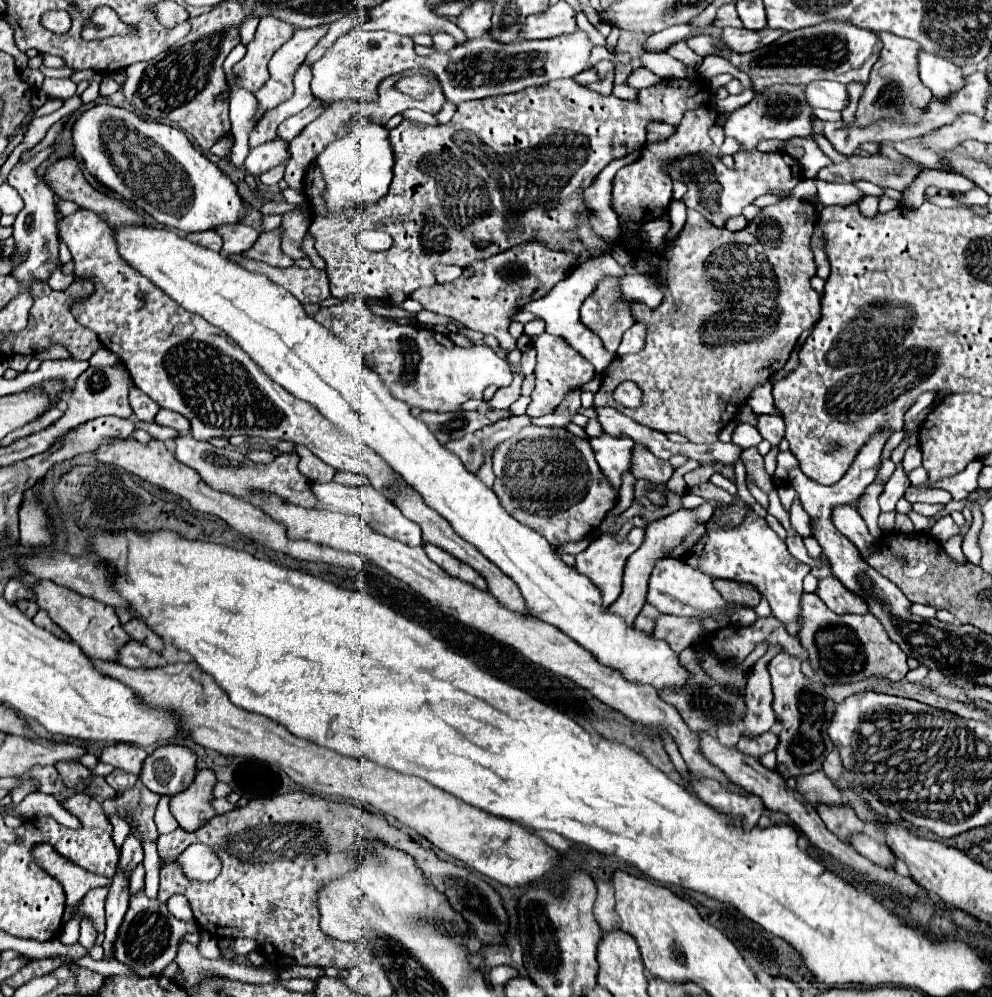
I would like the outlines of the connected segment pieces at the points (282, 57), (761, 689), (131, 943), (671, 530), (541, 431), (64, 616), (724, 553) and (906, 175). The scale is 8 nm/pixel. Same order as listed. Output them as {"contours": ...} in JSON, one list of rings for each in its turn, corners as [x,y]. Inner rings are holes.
{"contours":[[[[327,26],[295,30],[293,38],[285,42],[269,62],[269,82],[255,94],[259,100],[257,118],[261,118],[267,110],[277,108],[293,96],[293,76],[297,68],[303,64],[307,52],[327,34]]],[[[777,646],[767,650],[767,654],[759,658],[749,672],[747,692],[745,692],[747,716],[743,720],[743,736],[747,738],[757,738],[759,734],[769,732],[771,726],[775,726],[775,712],[771,708],[773,692],[771,692],[771,680],[767,672],[767,664],[775,654],[779,654]]],[[[143,892],[131,898],[129,910],[121,924],[119,936],[115,940],[115,960],[131,966],[139,976],[159,976],[161,970],[175,960],[177,942],[185,932],[197,930],[197,922],[181,922],[173,918],[167,906],[159,900],[149,900]]],[[[708,501],[703,506],[697,506],[693,510],[679,510],[679,512],[673,512],[661,520],[655,520],[647,526],[647,534],[645,534],[645,542],[643,546],[639,548],[639,552],[635,552],[627,564],[625,564],[625,574],[623,574],[623,592],[621,596],[613,602],[613,606],[609,606],[609,612],[621,616],[629,626],[633,626],[633,620],[637,618],[637,614],[641,612],[643,604],[645,604],[645,594],[647,594],[647,580],[649,580],[649,574],[651,570],[655,568],[657,560],[661,558],[667,558],[669,552],[673,548],[677,548],[693,530],[697,524],[707,524],[709,518],[713,514],[715,509],[715,502]]],[[[535,424],[523,428],[495,450],[493,472],[497,476],[493,492],[499,496],[501,506],[521,524],[539,532],[555,550],[567,542],[577,542],[591,534],[617,502],[617,494],[607,484],[587,438],[573,436],[563,428],[541,428]]],[[[39,580],[37,584],[31,586],[33,594],[35,594],[35,602],[41,610],[45,610],[51,620],[61,626],[73,642],[77,642],[83,652],[91,658],[101,658],[101,660],[115,660],[117,658],[117,648],[121,644],[125,644],[129,640],[129,636],[125,634],[125,630],[119,624],[119,618],[113,610],[113,606],[81,596],[77,592],[71,592],[65,586],[59,586],[51,580]]],[[[749,512],[737,528],[707,532],[687,554],[687,564],[693,568],[715,576],[729,578],[737,582],[749,582],[769,600],[773,616],[779,618],[791,636],[797,636],[801,630],[801,622],[797,628],[797,620],[801,614],[801,594],[803,594],[803,578],[811,570],[807,564],[795,560],[785,542],[777,538],[777,534],[767,526],[765,518],[759,518],[755,512]]],[[[851,156],[847,162],[831,164],[819,170],[819,178],[827,182],[853,182],[857,178],[869,180],[883,188],[905,188],[919,174],[913,166],[899,166],[887,156]]]]}

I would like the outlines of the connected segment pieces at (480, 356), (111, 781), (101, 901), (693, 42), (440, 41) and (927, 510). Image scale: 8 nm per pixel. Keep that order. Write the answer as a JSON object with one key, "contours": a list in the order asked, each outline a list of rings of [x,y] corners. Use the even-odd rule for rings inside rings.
{"contours":[[[[343,300],[337,306],[321,308],[321,312],[315,314],[315,320],[351,348],[361,350],[365,362],[381,374],[381,382],[389,392],[411,408],[455,412],[463,402],[483,398],[487,386],[495,384],[503,388],[511,384],[509,364],[489,346],[475,344],[473,348],[461,348],[453,344],[449,336],[435,330],[385,322],[381,316],[375,316],[363,300]]],[[[113,770],[105,780],[107,780],[107,784],[109,784],[117,794],[125,792],[127,788],[131,788],[131,786],[137,782],[135,776],[131,776],[131,774],[123,772],[123,770]]],[[[91,888],[79,902],[77,910],[71,914],[71,918],[81,918],[81,920],[91,920],[91,924],[95,926],[97,932],[105,930],[105,896],[107,896],[107,888]]],[[[695,36],[695,38],[689,38],[687,40],[687,46],[697,52],[699,56],[709,56],[709,54],[715,54],[715,42],[709,38],[709,36]]],[[[435,34],[433,36],[433,44],[437,50],[451,50],[455,46],[455,40],[451,38],[451,34]]],[[[918,502],[914,503],[912,505],[912,508],[916,513],[923,515],[927,518],[931,518],[933,515],[937,514],[938,512],[941,512],[941,510],[944,508],[944,505],[942,504],[934,505]]]]}

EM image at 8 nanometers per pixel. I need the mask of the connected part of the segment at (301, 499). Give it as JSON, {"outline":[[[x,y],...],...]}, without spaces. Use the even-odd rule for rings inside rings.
{"outline":[[[179,434],[173,438],[175,444],[175,456],[179,462],[187,464],[189,468],[197,470],[199,476],[215,490],[225,490],[229,494],[249,498],[251,488],[263,488],[267,492],[275,492],[283,500],[303,506],[303,508],[315,508],[317,498],[311,492],[311,482],[297,470],[299,456],[293,454],[279,454],[271,464],[253,464],[245,454],[233,450],[233,448],[215,448],[209,442],[195,440],[191,434]]]}

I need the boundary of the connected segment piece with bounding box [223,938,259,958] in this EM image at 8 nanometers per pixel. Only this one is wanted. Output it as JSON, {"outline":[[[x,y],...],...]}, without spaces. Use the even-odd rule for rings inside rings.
{"outline":[[[237,938],[233,952],[223,952],[223,956],[225,958],[233,958],[237,954],[249,954],[251,950],[257,950],[257,948],[259,948],[257,940],[253,940],[253,938]]]}

